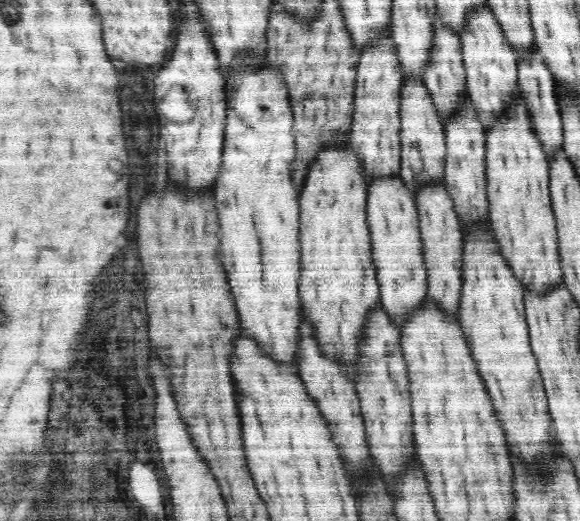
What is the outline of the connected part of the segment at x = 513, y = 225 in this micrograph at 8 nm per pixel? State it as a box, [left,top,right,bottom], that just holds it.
[485,89,564,294]

